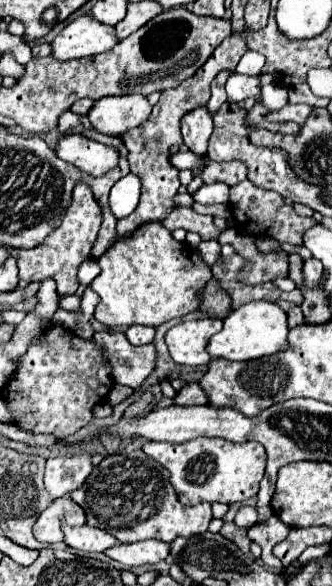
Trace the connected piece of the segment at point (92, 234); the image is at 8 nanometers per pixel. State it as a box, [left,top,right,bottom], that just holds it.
[17,182,103,294]

